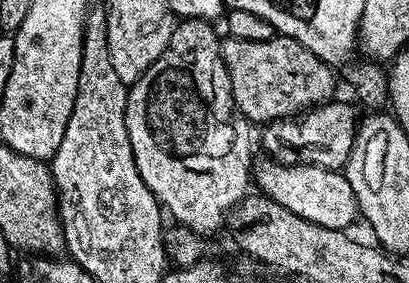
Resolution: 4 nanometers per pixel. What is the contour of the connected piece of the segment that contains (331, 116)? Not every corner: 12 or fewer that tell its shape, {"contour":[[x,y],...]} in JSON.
{"contour":[[332,99],[262,129],[280,165],[342,170],[354,107]]}

